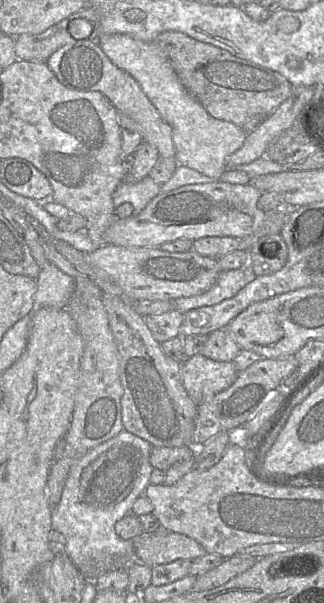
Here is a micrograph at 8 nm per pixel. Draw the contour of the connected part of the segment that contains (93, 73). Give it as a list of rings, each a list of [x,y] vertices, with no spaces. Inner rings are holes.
[[[77,40],[49,56],[46,64],[64,86],[79,91],[102,93],[118,111],[123,156],[133,154],[146,141],[154,146],[160,158],[175,156],[172,129],[142,91],[139,83],[125,70],[116,66],[103,52],[96,40]]]

